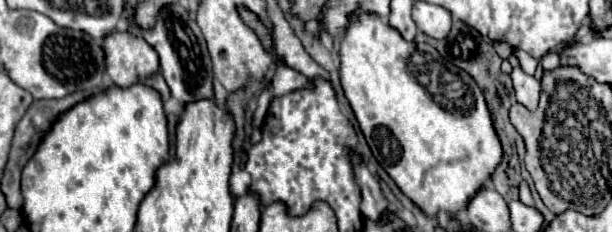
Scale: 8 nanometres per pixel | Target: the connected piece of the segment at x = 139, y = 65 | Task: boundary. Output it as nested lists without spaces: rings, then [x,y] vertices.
[[[110,32],[102,40],[106,74],[116,86],[132,86],[160,70],[158,54],[134,32]]]

